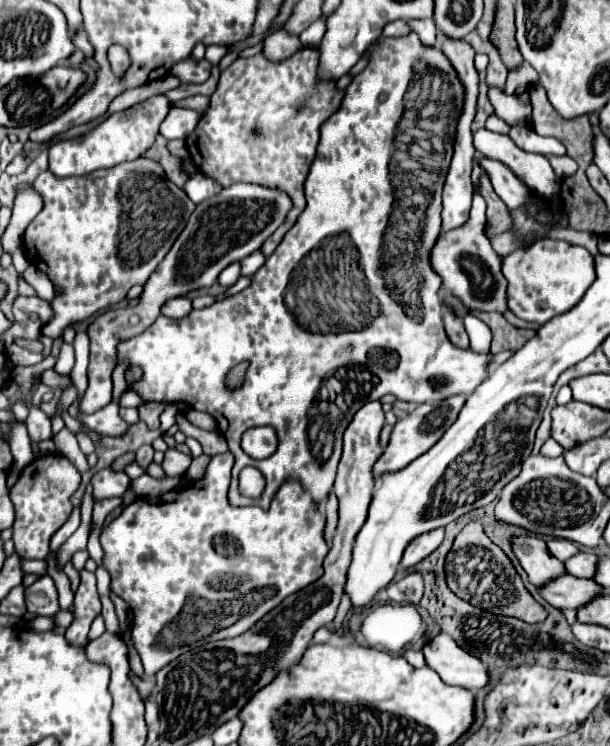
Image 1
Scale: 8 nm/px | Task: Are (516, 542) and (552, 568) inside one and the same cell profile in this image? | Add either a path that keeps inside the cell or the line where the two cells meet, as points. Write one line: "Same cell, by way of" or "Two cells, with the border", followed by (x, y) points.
Same cell, by way of (534, 555)

